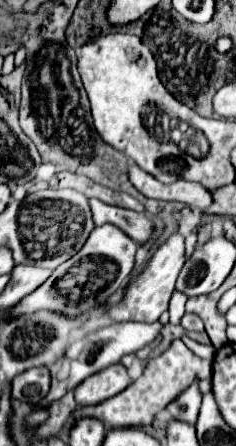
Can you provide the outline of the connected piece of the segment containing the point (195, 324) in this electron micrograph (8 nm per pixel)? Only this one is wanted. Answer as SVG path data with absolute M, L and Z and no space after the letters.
M185 314L183 320L181 320L181 326L185 330L195 330L195 332L203 332L203 324L201 324L201 318L199 316L193 316L193 314Z

